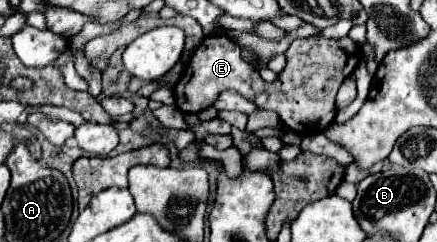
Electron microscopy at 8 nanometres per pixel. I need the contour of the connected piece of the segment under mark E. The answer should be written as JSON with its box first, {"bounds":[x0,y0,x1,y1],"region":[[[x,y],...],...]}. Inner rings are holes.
{"bounds":[174,34,362,136],"region":[[[226,34],[206,36],[198,50],[194,52],[190,64],[184,70],[184,76],[174,86],[174,98],[180,112],[198,114],[218,100],[218,94],[224,90],[236,90],[246,100],[252,100],[262,110],[274,110],[282,122],[306,136],[324,132],[332,118],[336,116],[336,92],[346,76],[354,72],[362,60],[362,50],[350,38],[326,40],[326,38],[300,38],[290,44],[286,50],[286,68],[280,72],[280,78],[272,84],[264,82],[260,74],[242,60],[240,48]]]}

